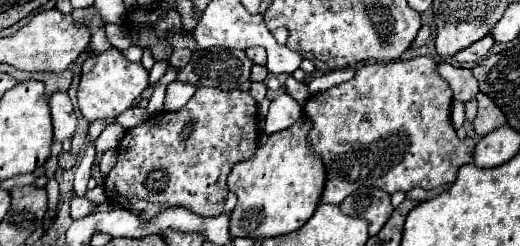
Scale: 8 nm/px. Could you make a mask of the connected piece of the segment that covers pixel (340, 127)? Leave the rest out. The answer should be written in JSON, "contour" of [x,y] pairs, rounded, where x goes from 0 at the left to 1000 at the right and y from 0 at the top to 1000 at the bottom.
{"contour":[[[810,228],[748,260],[690,268],[687,301],[671,333],[590,398],[583,423],[583,455],[598,496],[590,585],[625,675],[625,764],[617,780],[617,821],[656,829],[671,789],[702,756],[721,756],[744,789],[760,789],[787,780],[790,764],[829,772],[875,740],[879,691],[906,659],[913,577],[906,561],[890,577],[879,561],[867,504],[867,358],[837,293],[837,260],[837,236]]]}

